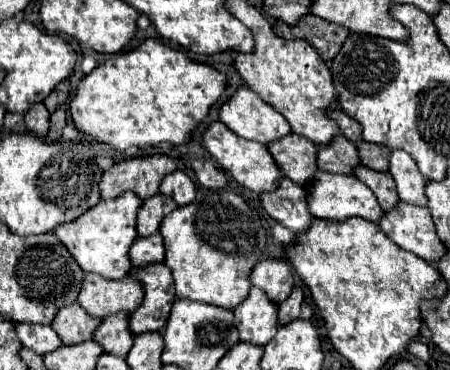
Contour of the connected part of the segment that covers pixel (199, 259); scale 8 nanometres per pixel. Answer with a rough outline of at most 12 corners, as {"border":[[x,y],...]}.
{"border":[[199,188],[161,222],[175,296],[233,310],[265,250],[259,200]]}

